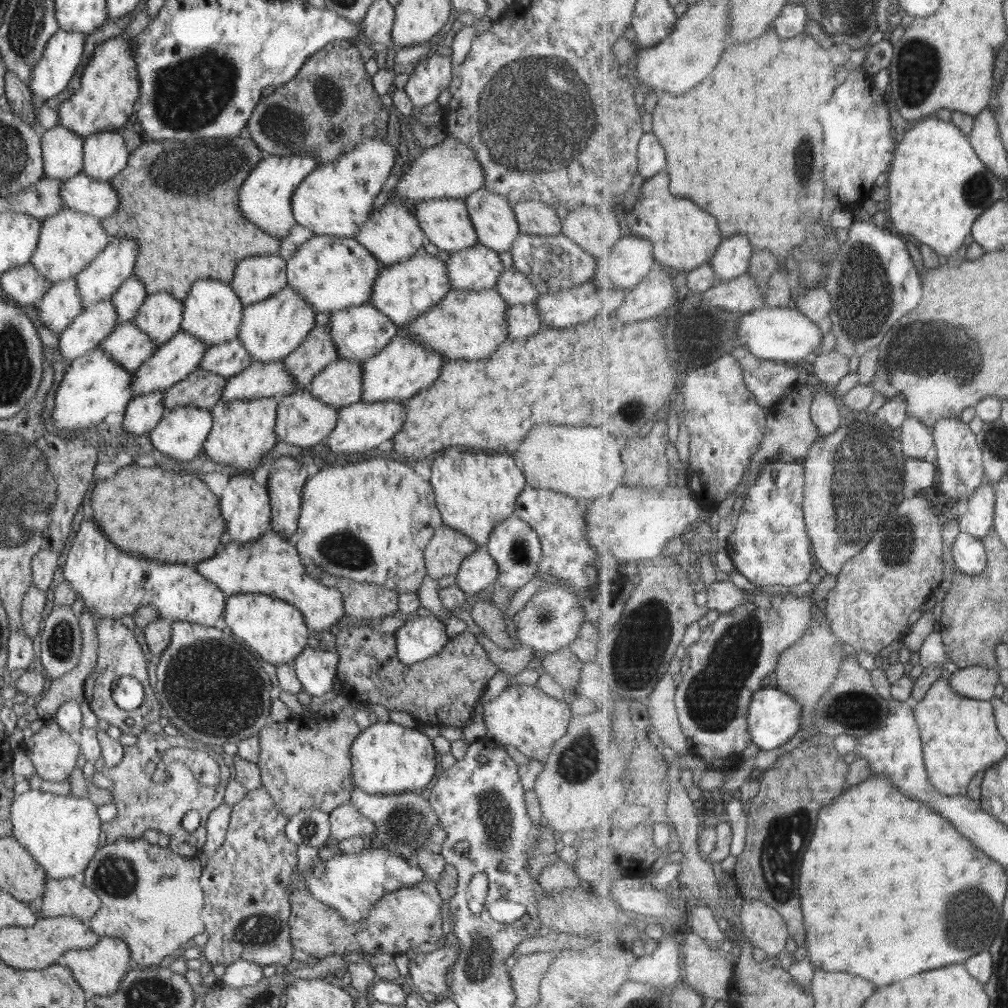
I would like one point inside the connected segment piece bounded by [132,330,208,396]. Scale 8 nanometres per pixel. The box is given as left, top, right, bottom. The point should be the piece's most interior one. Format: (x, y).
(174, 360)

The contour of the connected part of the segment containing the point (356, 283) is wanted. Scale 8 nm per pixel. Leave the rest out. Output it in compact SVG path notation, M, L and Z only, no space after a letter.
M314 235L294 249L294 255L286 261L288 286L292 286L314 308L314 312L328 312L360 306L369 302L374 281L382 270L382 264L370 250L366 250L352 237Z

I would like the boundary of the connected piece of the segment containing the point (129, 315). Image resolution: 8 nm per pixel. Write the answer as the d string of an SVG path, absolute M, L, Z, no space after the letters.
M136 274L130 275L130 278L111 296L114 310L118 312L118 323L132 321L146 296L144 282L138 280Z

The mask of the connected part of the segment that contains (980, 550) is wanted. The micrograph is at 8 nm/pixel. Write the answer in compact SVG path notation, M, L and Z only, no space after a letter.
M961 533L954 547L955 563L965 574L978 575L990 567L989 551L983 539L974 534Z

